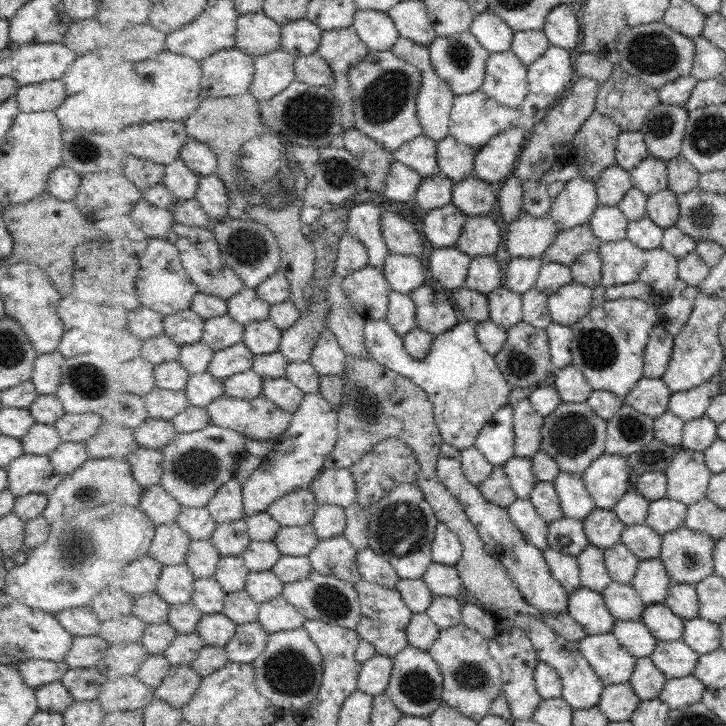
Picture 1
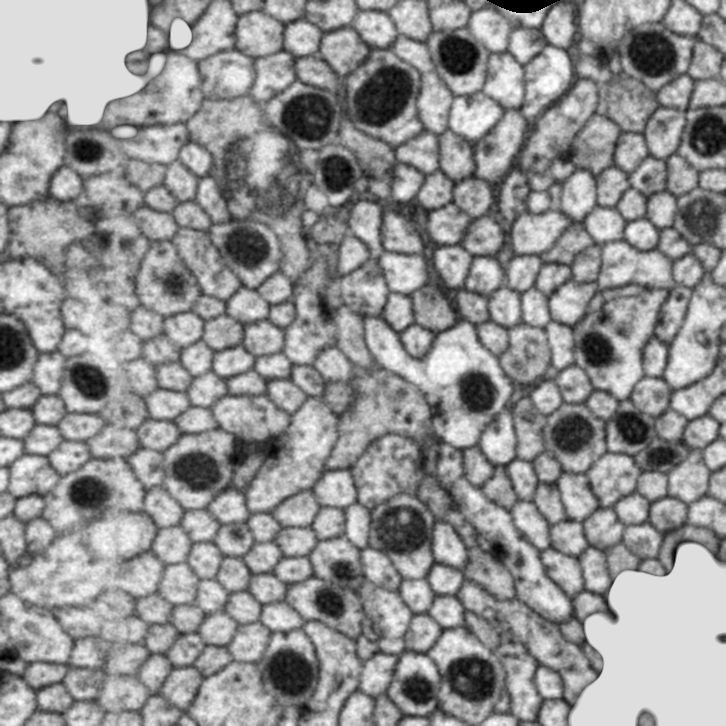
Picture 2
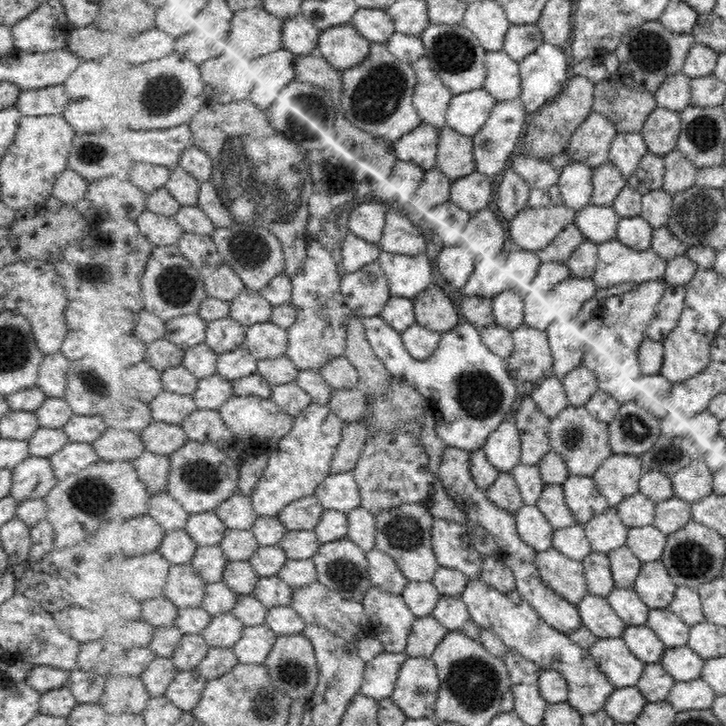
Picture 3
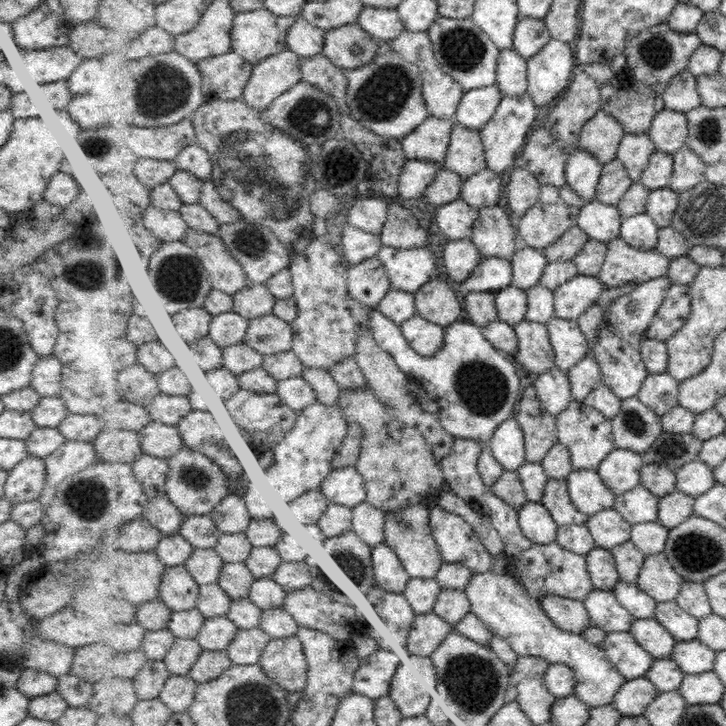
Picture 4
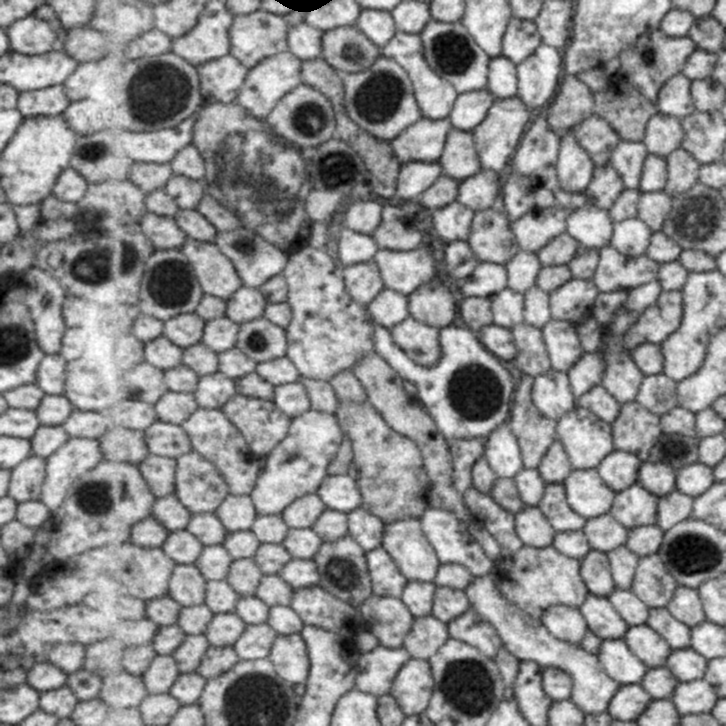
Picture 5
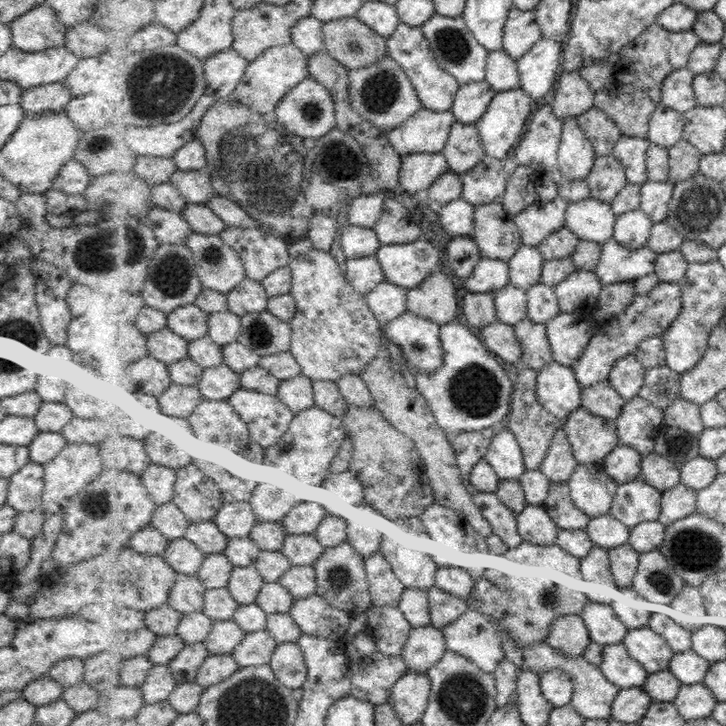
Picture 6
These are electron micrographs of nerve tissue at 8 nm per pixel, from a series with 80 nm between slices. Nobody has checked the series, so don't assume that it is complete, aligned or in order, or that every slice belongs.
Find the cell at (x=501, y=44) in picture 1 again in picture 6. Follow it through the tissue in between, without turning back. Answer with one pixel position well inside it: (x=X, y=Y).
(x=489, y=3)

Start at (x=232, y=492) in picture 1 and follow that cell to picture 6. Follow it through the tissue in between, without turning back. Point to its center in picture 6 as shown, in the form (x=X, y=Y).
(x=237, y=520)

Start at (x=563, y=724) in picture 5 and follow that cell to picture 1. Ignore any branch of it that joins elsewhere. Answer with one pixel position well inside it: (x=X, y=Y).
(x=556, y=715)

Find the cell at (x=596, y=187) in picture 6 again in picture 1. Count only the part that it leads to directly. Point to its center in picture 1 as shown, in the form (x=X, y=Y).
(x=614, y=184)

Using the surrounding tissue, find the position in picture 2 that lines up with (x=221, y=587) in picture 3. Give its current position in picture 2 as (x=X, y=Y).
(x=218, y=585)

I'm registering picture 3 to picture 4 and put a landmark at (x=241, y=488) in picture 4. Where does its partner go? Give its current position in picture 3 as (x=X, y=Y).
(x=249, y=487)

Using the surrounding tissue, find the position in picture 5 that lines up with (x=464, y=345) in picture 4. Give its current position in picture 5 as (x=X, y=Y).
(x=459, y=349)

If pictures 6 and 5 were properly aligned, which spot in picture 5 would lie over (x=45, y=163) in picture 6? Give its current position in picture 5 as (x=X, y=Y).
(x=42, y=171)

